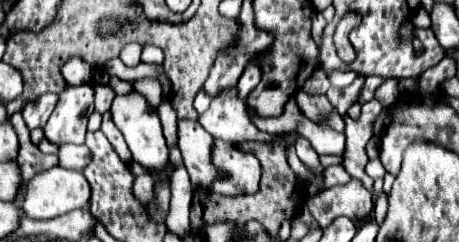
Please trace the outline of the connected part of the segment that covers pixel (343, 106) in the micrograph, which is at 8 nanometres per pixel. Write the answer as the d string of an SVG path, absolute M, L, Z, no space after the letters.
M358 77L352 85L348 85L348 87L344 87L344 89L328 89L328 99L330 99L330 103L338 109L338 113L340 115L346 115L346 111L348 111L348 105L352 105L352 101L356 101L358 99L358 95L360 95L360 89L362 89L362 83L364 83L364 77Z

